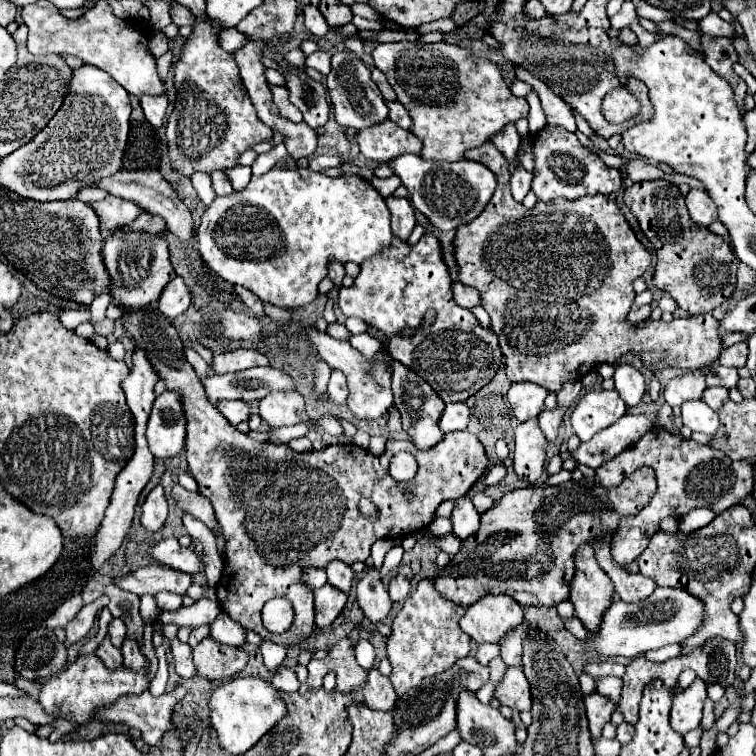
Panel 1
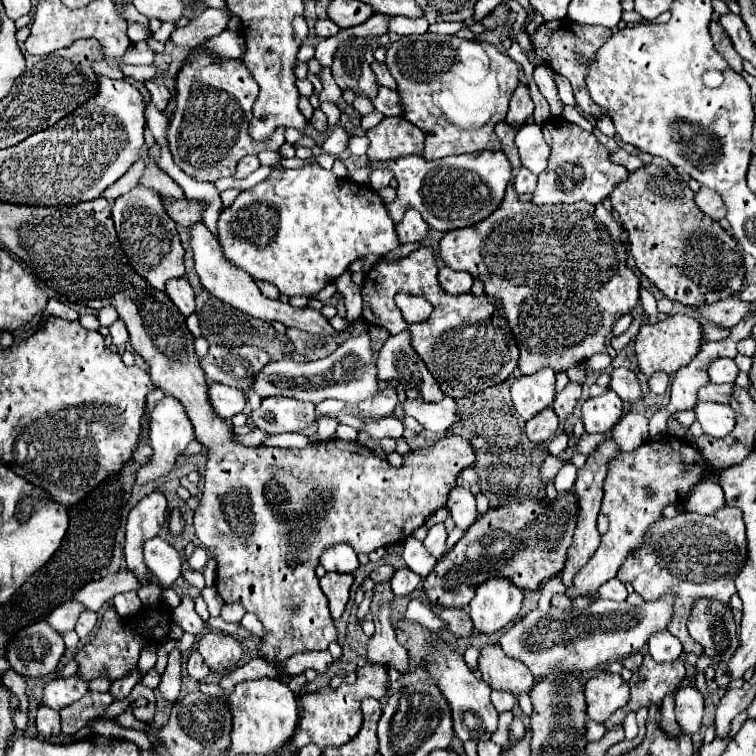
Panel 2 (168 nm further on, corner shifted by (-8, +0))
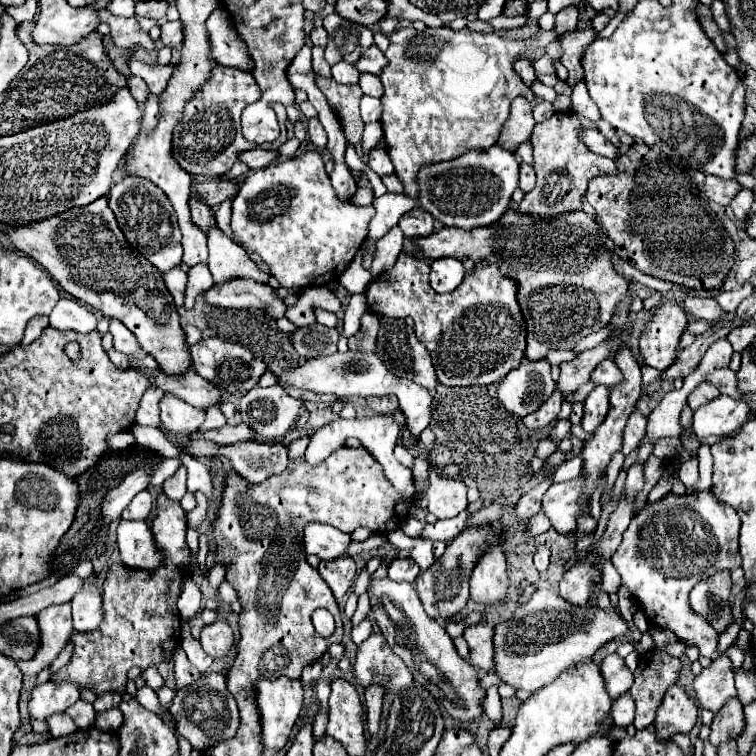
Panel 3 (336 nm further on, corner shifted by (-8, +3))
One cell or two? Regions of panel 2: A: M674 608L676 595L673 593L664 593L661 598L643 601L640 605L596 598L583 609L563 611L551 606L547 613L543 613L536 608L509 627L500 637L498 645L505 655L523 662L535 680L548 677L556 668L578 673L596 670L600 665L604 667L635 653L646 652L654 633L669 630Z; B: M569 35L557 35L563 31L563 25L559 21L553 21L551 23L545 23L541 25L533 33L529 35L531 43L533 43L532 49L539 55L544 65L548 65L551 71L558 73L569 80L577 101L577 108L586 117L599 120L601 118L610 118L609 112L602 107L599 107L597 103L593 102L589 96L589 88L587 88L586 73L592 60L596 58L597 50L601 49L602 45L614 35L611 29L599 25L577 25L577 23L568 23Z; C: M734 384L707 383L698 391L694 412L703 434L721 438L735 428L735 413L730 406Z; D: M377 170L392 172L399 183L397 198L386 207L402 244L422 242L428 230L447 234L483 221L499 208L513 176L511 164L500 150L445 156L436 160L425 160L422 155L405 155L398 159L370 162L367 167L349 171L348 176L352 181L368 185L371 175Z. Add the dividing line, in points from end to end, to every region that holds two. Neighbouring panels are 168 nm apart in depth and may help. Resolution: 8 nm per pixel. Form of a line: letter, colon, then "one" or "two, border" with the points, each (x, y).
A: one
B: one
C: two, border (698, 401), (715, 401), (729, 405)
D: two, border (397, 224), (408, 205), (416, 210), (430, 229)

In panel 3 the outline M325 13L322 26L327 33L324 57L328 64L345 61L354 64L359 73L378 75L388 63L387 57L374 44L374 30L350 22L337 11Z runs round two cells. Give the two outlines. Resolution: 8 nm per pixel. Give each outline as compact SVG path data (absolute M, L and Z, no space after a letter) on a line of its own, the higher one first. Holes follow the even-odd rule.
M337 11L325 13L322 26L327 33L327 43L324 46L324 57L328 64L345 61L356 64L363 49L374 43L374 30L362 24L350 22L340 16Z
M373 43L369 48L362 50L362 54L354 66L359 73L378 75L380 71L385 68L386 63L388 63L387 57L384 56L384 53Z

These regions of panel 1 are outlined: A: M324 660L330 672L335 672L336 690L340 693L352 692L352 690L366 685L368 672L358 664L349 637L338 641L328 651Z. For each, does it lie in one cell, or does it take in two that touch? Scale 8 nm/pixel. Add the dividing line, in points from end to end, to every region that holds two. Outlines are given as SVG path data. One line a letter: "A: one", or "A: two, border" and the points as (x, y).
A: one

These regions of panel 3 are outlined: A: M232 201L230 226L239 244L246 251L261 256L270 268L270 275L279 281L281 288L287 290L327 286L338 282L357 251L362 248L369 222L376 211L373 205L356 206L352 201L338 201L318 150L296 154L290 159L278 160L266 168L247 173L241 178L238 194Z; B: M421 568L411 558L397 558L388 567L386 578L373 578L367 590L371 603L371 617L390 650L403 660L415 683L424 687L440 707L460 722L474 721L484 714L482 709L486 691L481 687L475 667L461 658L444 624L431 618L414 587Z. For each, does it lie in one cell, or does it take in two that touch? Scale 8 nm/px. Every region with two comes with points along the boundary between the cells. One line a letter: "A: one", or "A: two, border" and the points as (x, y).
A: one
B: two, border (388, 577), (395, 581), (413, 583)

